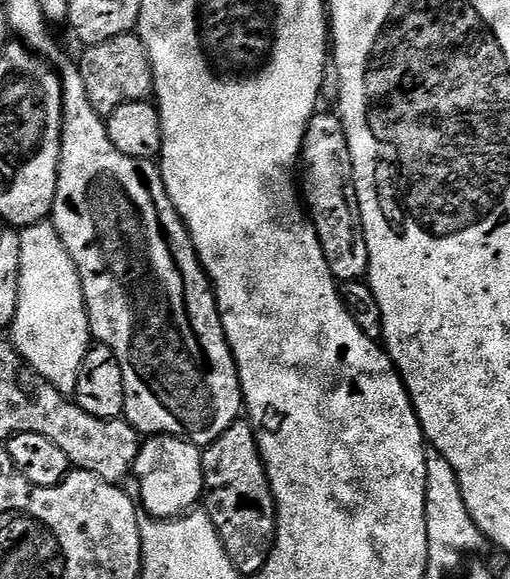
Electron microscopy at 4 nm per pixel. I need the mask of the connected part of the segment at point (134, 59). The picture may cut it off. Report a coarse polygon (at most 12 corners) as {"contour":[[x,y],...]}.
{"contour":[[140,35],[86,46],[79,59],[102,117],[154,94]]}

